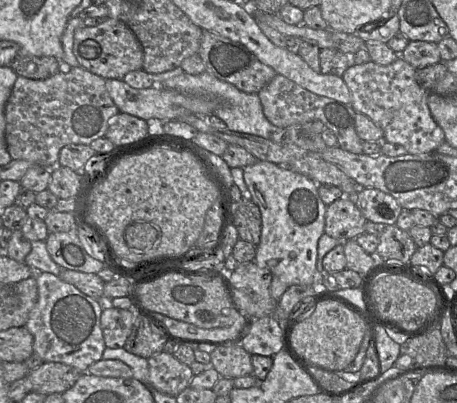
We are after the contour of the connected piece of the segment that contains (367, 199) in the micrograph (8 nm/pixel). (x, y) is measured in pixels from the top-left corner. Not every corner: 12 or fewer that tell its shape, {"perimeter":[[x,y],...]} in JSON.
{"perimeter":[[358,188],[354,202],[366,221],[394,225],[398,201]]}

